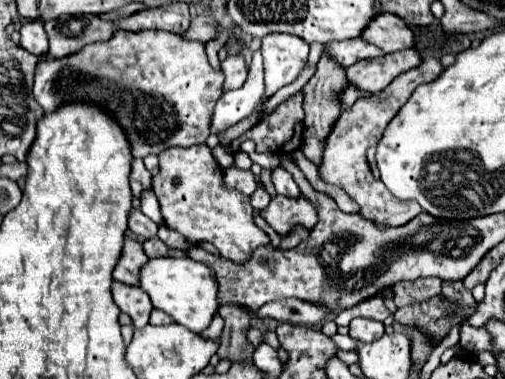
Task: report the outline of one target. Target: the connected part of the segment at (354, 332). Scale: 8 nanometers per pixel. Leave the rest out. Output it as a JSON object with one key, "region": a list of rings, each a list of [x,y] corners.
{"region":[[[354,319],[350,323],[350,337],[352,339],[360,339],[360,341],[374,341],[378,337],[384,335],[384,325],[380,321],[372,321],[372,319]]]}

